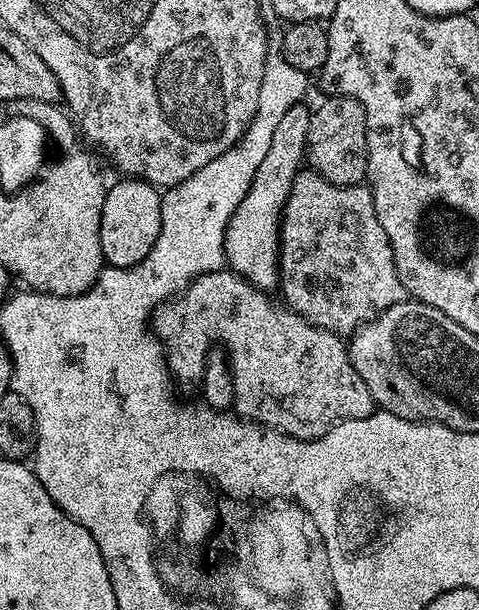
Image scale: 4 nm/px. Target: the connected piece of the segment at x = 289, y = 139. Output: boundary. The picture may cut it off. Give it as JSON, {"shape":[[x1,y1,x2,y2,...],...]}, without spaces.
{"shape":[[306,102,295,103,281,117,277,129,273,129,273,142,269,145,269,153,265,153,265,161,257,169,257,173,251,182,249,193,235,207,233,217,229,217,229,223,225,229,225,241,223,248,227,254,226,266,236,271,241,278,248,279,260,291,274,292,279,286,279,225,283,217,283,207,291,196,291,186,296,175,299,174,305,163,307,150,307,134,311,124,312,108]]}

